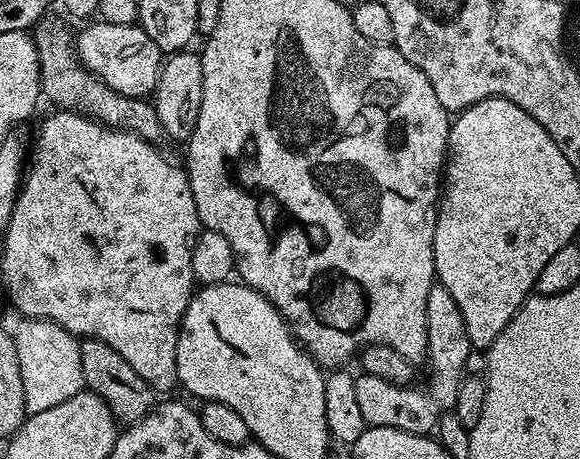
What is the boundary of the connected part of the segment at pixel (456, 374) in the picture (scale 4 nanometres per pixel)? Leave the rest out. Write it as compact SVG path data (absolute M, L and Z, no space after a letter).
M435 283L426 294L426 318L428 319L428 355L426 364L432 367L432 383L425 388L417 386L405 386L386 382L383 378L374 378L363 374L356 376L356 389L358 390L358 407L362 409L362 418L365 425L374 428L393 428L394 430L406 430L406 434L418 434L427 436L437 431L440 417L451 412L457 407L456 399L460 396L460 383L464 380L464 367L468 364L468 355L474 352L470 338L466 334L466 322L462 322L462 310L458 310L458 302L454 302L450 290L446 286Z

